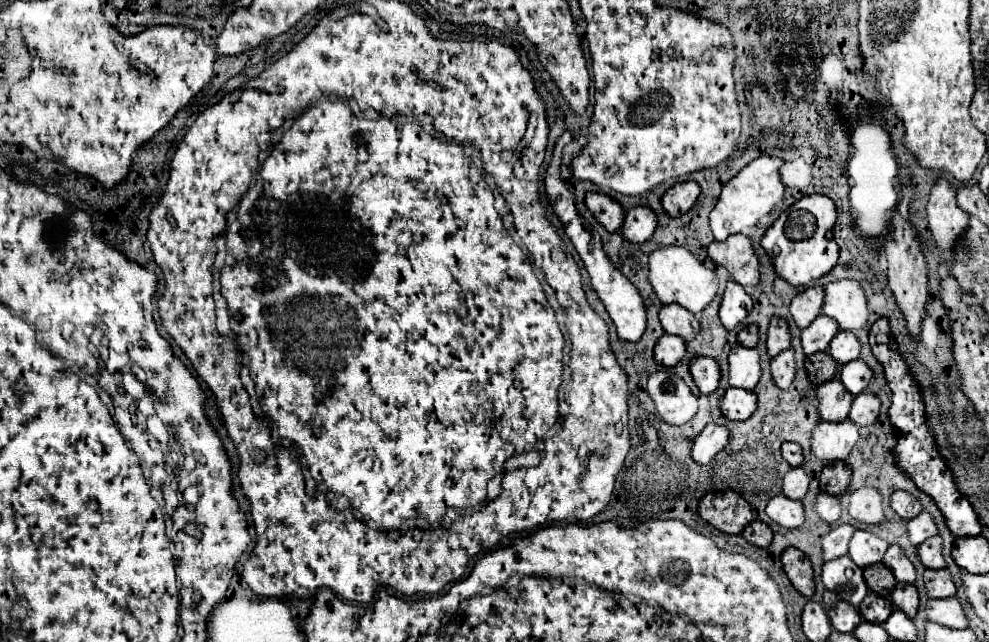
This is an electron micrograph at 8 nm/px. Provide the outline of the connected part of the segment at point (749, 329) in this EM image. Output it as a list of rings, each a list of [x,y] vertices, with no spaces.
[[[755,324],[745,326],[739,332],[739,336],[737,336],[737,342],[743,344],[743,346],[747,346],[747,348],[755,348],[757,346],[757,340],[759,340],[759,328]]]

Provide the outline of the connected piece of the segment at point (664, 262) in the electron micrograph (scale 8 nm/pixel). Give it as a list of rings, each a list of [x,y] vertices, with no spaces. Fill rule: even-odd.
[[[665,246],[649,256],[649,282],[663,304],[677,302],[693,314],[699,314],[715,298],[719,286],[717,274],[705,268],[687,248],[681,246]]]

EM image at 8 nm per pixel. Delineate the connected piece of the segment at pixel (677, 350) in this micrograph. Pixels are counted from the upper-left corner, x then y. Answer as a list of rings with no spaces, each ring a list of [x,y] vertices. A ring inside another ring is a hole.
[[[663,334],[655,346],[655,360],[663,366],[675,366],[687,354],[687,344],[683,338]]]

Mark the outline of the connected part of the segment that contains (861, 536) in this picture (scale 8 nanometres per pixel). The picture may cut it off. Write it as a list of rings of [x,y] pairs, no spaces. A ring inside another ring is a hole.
[[[857,530],[849,542],[849,556],[859,568],[867,568],[883,560],[887,546],[889,544],[883,538],[879,538],[875,532]]]

